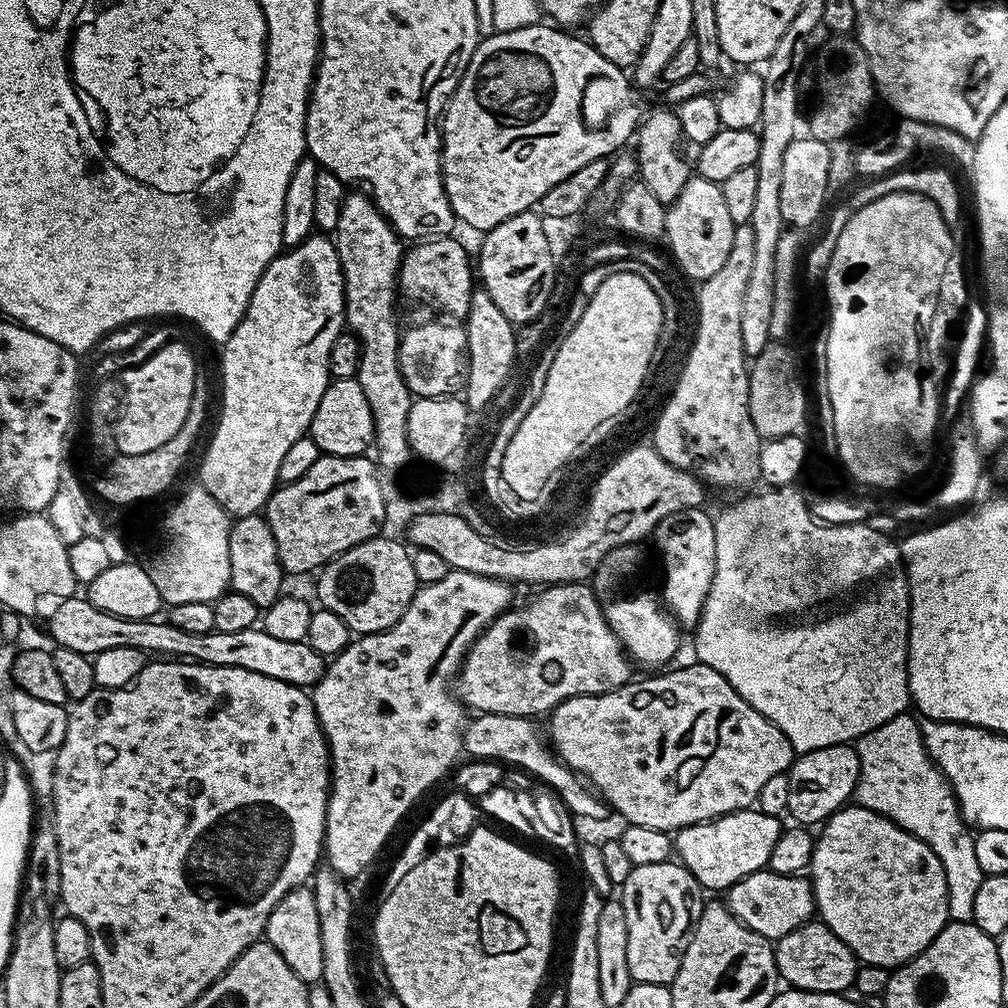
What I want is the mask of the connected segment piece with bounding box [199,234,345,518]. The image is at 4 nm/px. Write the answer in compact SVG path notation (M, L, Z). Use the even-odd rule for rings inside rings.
M313 234L307 236L298 246L281 251L266 266L262 278L258 278L258 286L254 286L254 294L244 311L244 317L238 322L234 334L222 345L224 352L224 409L220 412L220 425L204 452L204 461L200 464L199 483L216 499L232 518L255 516L267 505L273 492L278 487L278 466L282 466L282 458L290 451L290 445L298 442L312 426L314 410L318 410L318 402L322 402L322 394L330 383L330 350L334 342L342 335L344 323L344 279L342 266L338 262L335 243L327 235Z

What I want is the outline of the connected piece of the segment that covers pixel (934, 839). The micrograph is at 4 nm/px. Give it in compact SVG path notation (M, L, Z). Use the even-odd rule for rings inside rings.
M908 715L890 718L890 722L870 730L855 741L860 773L854 800L859 807L882 814L934 850L946 874L949 921L968 922L974 914L978 886L982 886L985 878L982 866L978 866L978 858L974 855L976 837L960 816L960 807L947 778L924 749L917 717Z

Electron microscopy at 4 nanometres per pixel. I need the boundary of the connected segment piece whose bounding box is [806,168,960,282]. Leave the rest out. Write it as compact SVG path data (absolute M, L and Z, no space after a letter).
M904 168L901 172L892 172L889 176L880 176L877 175L875 178L877 180L872 180L869 184L864 184L861 188L853 187L851 191L847 193L848 197L845 198L844 201L841 202L840 205L837 206L836 209L832 212L832 217L828 220L828 225L824 228L824 233L820 236L820 241L817 242L816 245L813 246L812 249L807 249L806 252L806 264L808 260L808 276L812 280L816 280L816 282L823 281L825 272L828 271L828 263L830 262L830 258L834 254L834 246L836 245L836 239L838 238L838 234L842 230L842 226L846 226L846 222L854 213L858 211L862 206L866 206L870 202L874 202L878 198L882 198L886 194L890 194L891 192L920 192L923 196L928 196L930 199L936 203L938 206L938 210L942 214L942 218L946 222L946 226L950 229L956 230L959 229L958 226L960 224L960 188L956 185L956 180L951 176L950 173L947 172L944 168Z

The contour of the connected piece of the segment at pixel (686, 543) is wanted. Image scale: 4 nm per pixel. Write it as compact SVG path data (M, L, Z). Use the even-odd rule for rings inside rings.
M704 510L675 512L658 522L655 540L656 548L660 551L660 568L664 571L664 581L658 587L662 603L676 617L681 629L695 629L714 578L716 525L713 517L708 517Z

